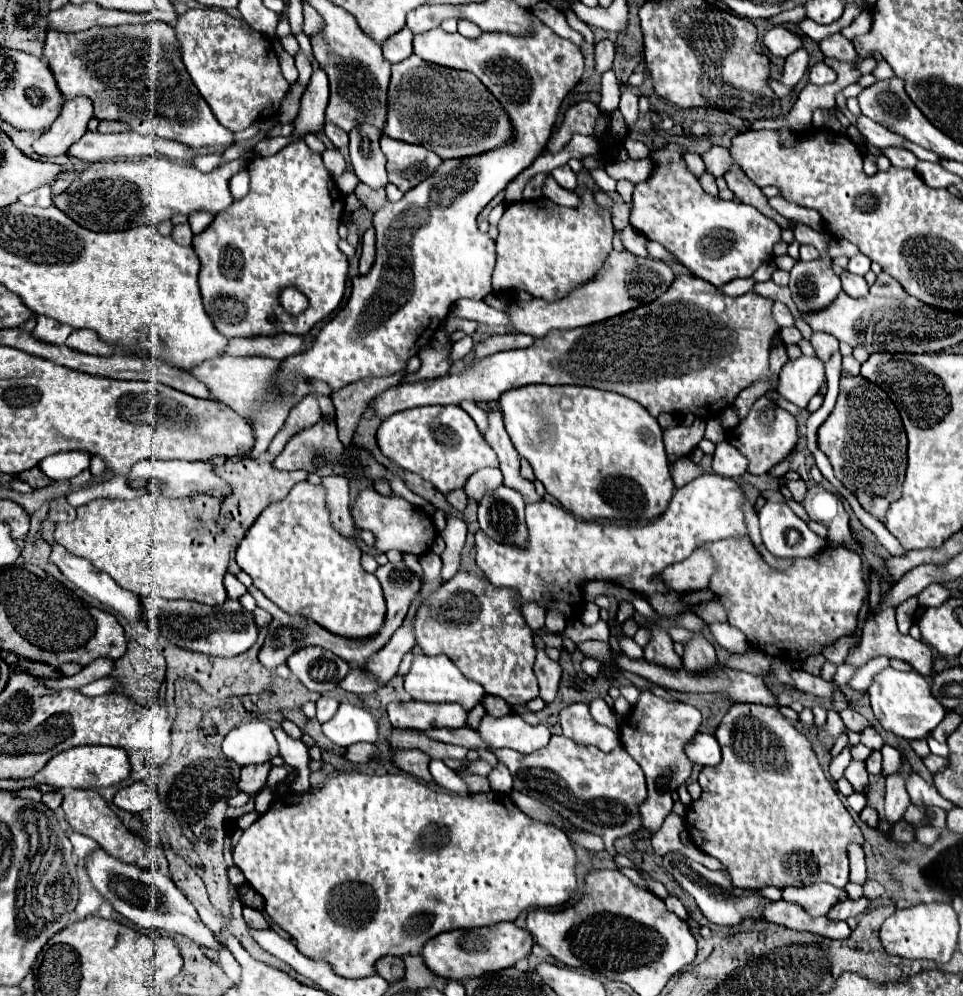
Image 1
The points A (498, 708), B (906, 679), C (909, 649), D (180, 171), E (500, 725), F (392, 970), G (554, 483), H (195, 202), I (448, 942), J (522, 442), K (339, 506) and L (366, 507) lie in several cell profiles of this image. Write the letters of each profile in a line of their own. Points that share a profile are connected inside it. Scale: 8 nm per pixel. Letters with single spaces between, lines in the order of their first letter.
A
B
C
D H
E
F
G J
I
K
L

